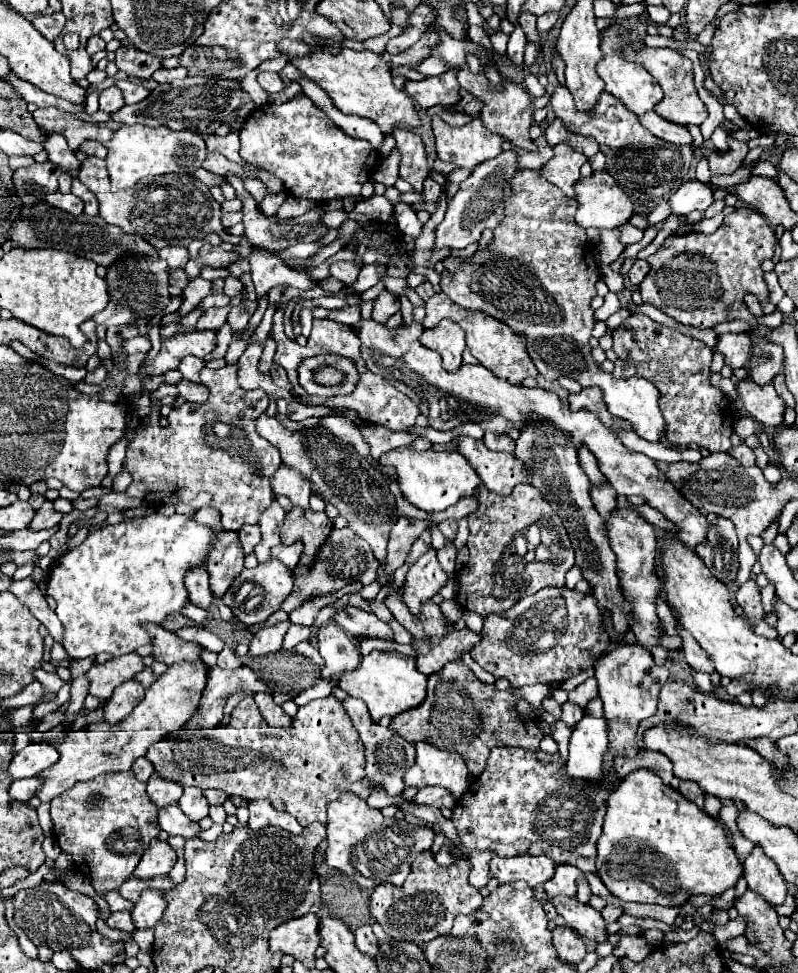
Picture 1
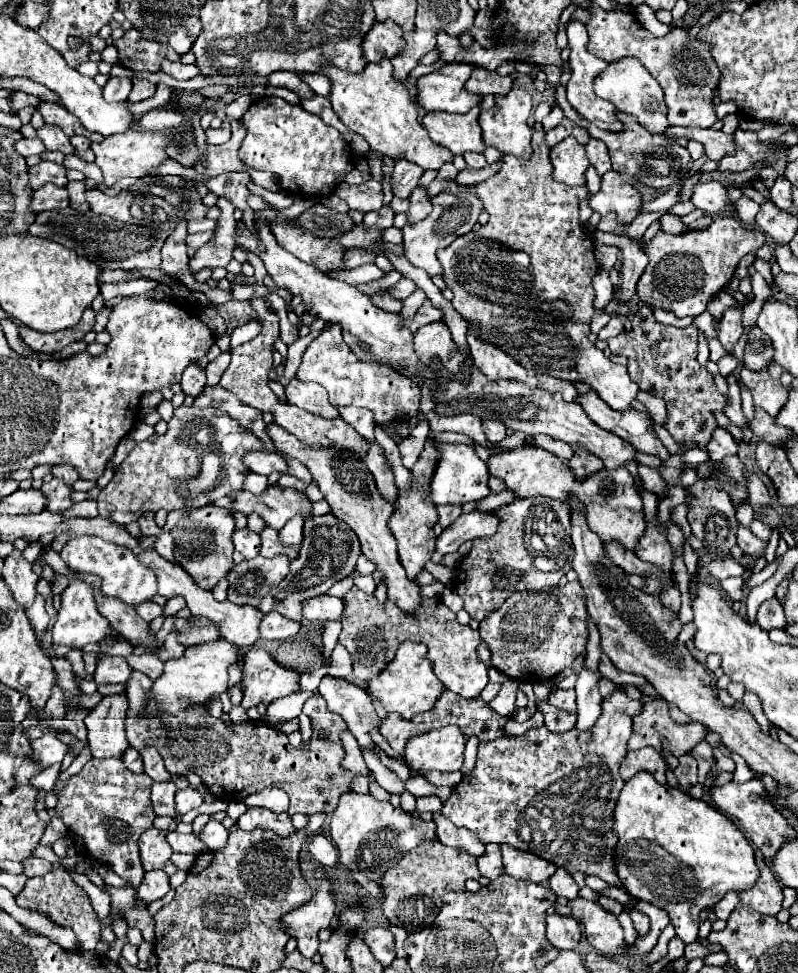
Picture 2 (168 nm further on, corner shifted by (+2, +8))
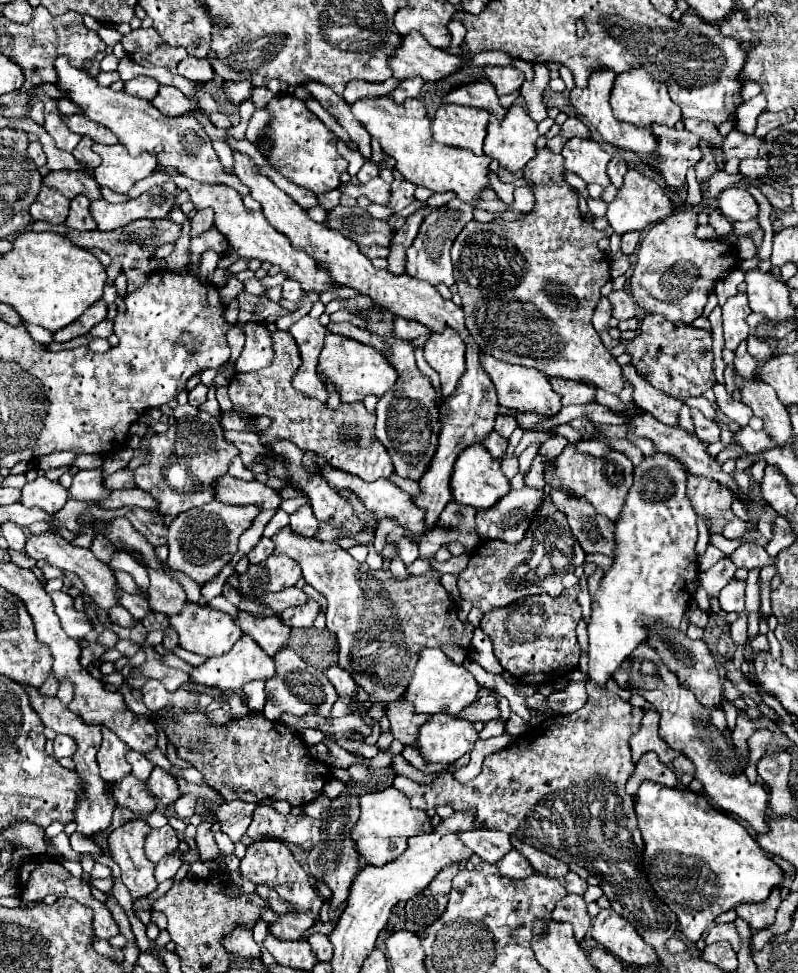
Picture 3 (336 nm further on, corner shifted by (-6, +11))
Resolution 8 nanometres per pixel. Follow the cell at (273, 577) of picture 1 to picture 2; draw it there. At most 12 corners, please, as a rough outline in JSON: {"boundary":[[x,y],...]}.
{"boundary":[[257,555],[227,575],[227,599],[257,607],[287,577],[285,555]]}

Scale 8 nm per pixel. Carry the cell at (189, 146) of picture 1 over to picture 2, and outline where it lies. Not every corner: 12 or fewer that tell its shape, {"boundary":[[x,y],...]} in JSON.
{"boundary":[[171,131],[91,143],[103,185],[161,165]]}

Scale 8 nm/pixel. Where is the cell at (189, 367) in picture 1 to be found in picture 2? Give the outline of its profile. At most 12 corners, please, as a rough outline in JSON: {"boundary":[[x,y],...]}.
{"boundary":[[189,365],[181,389],[191,397],[205,389],[205,371]]}

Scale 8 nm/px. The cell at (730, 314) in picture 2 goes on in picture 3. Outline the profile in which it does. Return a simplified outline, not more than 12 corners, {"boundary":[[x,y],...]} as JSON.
{"boundary":[[741,292],[723,304],[725,348],[747,340],[751,314]]}

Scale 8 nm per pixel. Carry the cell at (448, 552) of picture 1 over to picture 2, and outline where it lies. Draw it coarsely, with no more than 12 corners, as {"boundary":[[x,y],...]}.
{"boundary":[[463,513],[437,539],[437,551],[455,553],[465,541],[493,535],[501,519]]}

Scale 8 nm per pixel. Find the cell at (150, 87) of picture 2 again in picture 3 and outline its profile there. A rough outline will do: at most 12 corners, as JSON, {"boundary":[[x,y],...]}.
{"boundary":[[159,86],[151,104],[165,116],[199,110],[175,86]]}

